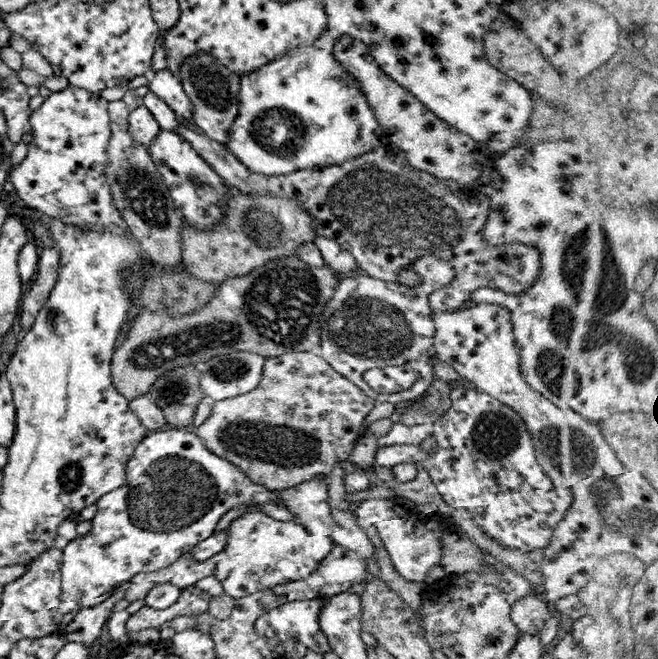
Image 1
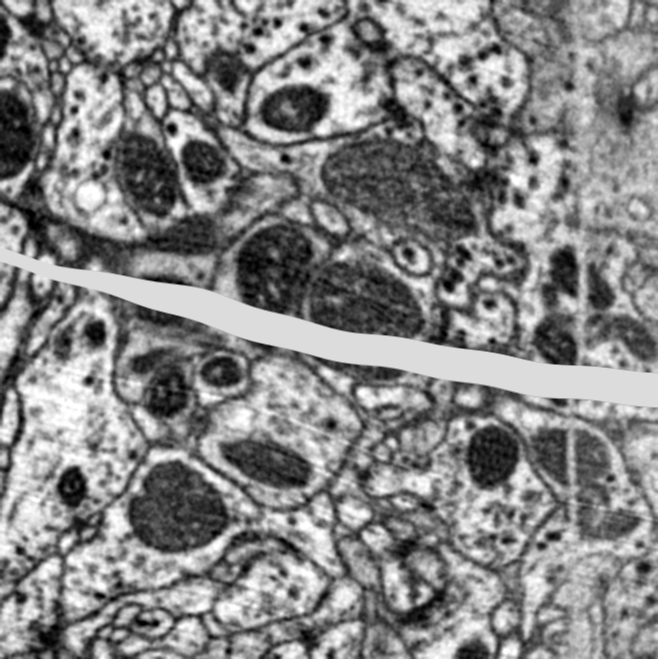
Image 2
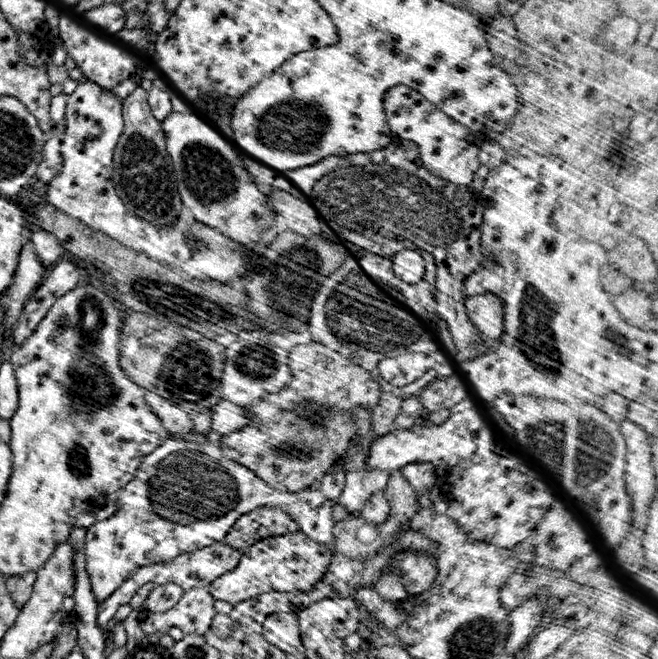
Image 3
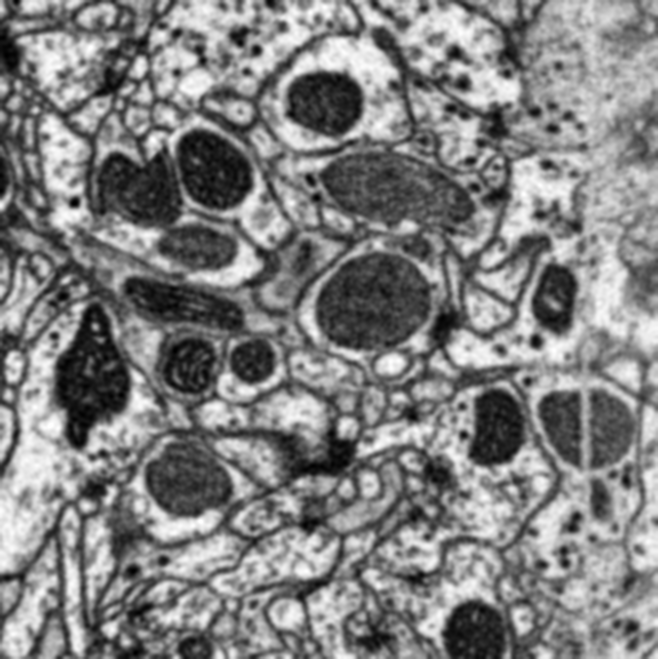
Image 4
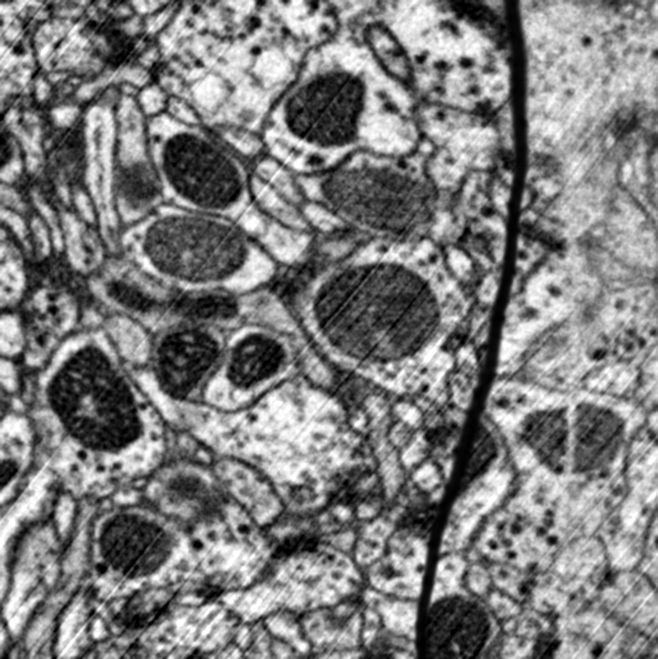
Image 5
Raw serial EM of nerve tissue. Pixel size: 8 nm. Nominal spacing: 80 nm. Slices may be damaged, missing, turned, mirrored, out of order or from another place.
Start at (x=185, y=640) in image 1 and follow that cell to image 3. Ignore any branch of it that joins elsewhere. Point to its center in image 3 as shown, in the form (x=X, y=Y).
(x=194, y=656)

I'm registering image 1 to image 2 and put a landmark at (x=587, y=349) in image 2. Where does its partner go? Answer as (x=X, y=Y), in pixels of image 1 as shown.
(x=578, y=367)

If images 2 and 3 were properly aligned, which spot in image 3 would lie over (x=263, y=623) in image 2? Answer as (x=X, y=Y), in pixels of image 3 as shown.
(x=259, y=595)

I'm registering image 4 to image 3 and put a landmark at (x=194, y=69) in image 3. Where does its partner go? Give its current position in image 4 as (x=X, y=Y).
(x=198, y=55)

